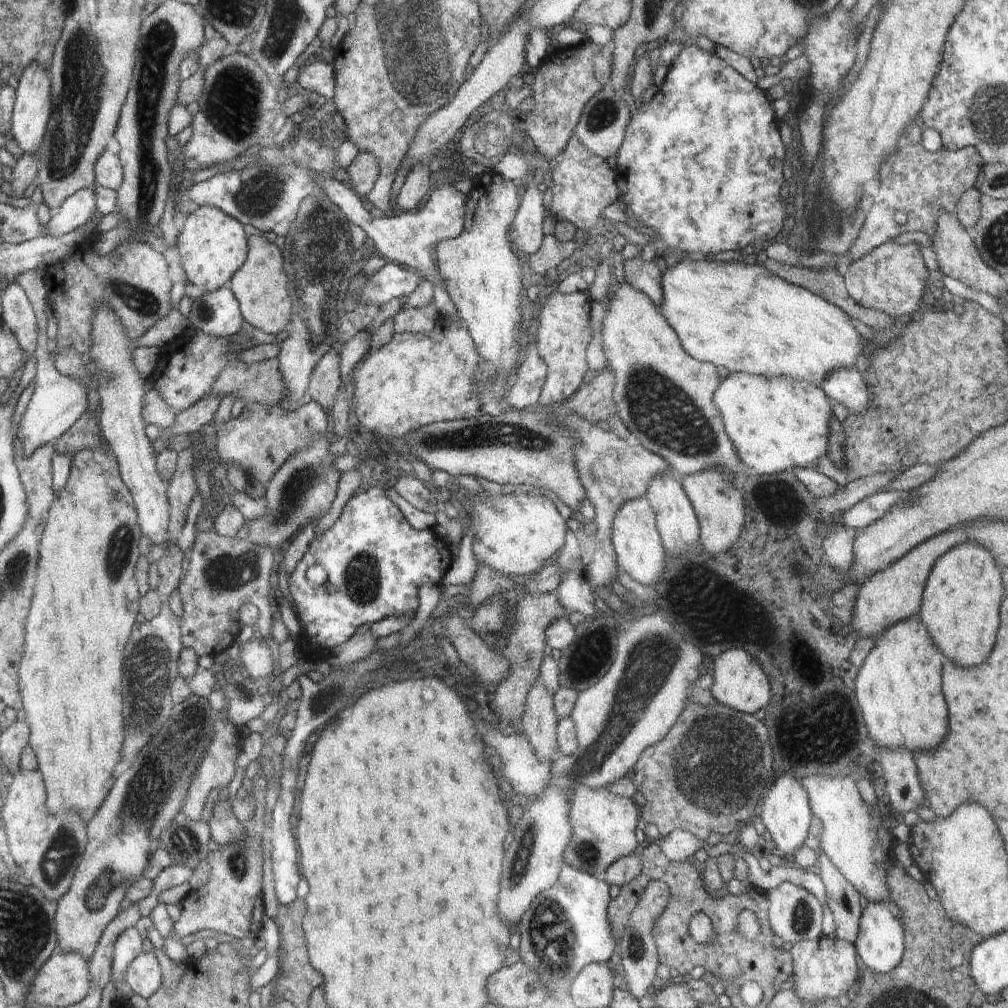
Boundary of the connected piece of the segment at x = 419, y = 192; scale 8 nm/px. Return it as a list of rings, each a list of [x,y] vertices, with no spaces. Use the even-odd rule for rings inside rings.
[[[418,163],[409,170],[397,198],[400,209],[405,211],[414,209],[417,204],[420,204],[420,200],[426,196],[432,173],[428,166],[429,163]]]

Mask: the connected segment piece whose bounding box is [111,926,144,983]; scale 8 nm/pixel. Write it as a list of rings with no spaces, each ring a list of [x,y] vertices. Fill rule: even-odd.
[[[135,926],[118,936],[111,960],[111,978],[114,983],[117,980],[125,980],[130,963],[143,953],[143,939],[144,936],[140,936]]]

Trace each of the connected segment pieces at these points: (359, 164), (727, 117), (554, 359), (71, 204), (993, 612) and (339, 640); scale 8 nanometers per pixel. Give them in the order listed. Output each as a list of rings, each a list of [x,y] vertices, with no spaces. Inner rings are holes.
[[[358,153],[352,164],[347,168],[348,183],[352,190],[362,198],[368,198],[373,186],[380,176],[377,159],[370,153]]]
[[[698,45],[684,47],[677,60],[670,66],[664,82],[658,87],[652,100],[647,104],[638,103],[631,114],[630,122],[625,130],[623,143],[615,156],[617,162],[616,184],[619,188],[618,200],[627,205],[631,218],[643,222],[654,228],[659,236],[671,250],[680,255],[682,252],[702,252],[702,254],[716,254],[720,250],[742,250],[754,242],[774,238],[784,224],[784,208],[780,204],[780,188],[784,182],[784,144],[778,134],[778,124],[774,122],[772,101],[762,89],[740,75],[733,67],[720,59],[715,53],[700,49]]]
[[[589,290],[574,293],[547,292],[539,316],[538,348],[540,356],[547,364],[547,377],[543,384],[538,408],[550,409],[567,401],[591,374],[586,363],[586,346],[590,342],[592,330],[589,327],[590,308],[593,298]]]
[[[95,187],[79,190],[52,213],[46,224],[45,234],[53,237],[68,234],[90,221],[94,211],[96,211]]]
[[[968,541],[945,552],[932,567],[925,584],[919,616],[929,630],[935,645],[944,652],[946,658],[958,662],[960,666],[976,666],[988,658],[994,648],[994,638],[998,630],[998,608],[1004,596],[1000,564],[993,554],[980,543]]]
[[[383,481],[382,483],[374,483],[372,487],[370,487],[366,492],[355,494],[347,503],[346,506],[342,509],[338,520],[326,531],[323,532],[320,536],[316,535],[306,554],[300,562],[295,566],[295,569],[289,573],[288,582],[290,594],[292,594],[291,605],[293,606],[294,612],[299,620],[299,625],[301,626],[301,630],[304,630],[304,636],[306,636],[306,644],[302,644],[302,654],[313,654],[312,650],[316,648],[317,650],[326,650],[326,648],[334,648],[334,646],[338,646],[339,644],[343,644],[347,646],[345,642],[348,642],[350,638],[352,638],[356,633],[360,633],[363,630],[366,630],[369,626],[374,624],[378,624],[382,619],[386,617],[410,617],[411,620],[415,616],[415,612],[417,611],[419,605],[419,596],[418,591],[419,588],[423,584],[440,584],[440,576],[444,576],[448,568],[450,568],[450,562],[452,562],[452,556],[450,556],[450,550],[446,548],[446,544],[432,532],[431,529],[423,529],[416,530],[414,529],[406,518],[402,515],[402,512],[388,499],[386,498],[386,494],[384,494],[385,488],[388,486],[388,482]],[[312,564],[321,564],[324,567],[328,574],[327,582],[334,585],[334,590],[326,594],[327,585],[325,587],[319,587],[316,584],[309,582],[306,579],[306,570]]]

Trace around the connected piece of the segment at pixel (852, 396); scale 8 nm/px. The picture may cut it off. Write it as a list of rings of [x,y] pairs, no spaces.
[[[856,367],[832,370],[823,378],[820,387],[833,403],[840,402],[850,413],[865,413],[871,405],[867,384]]]

